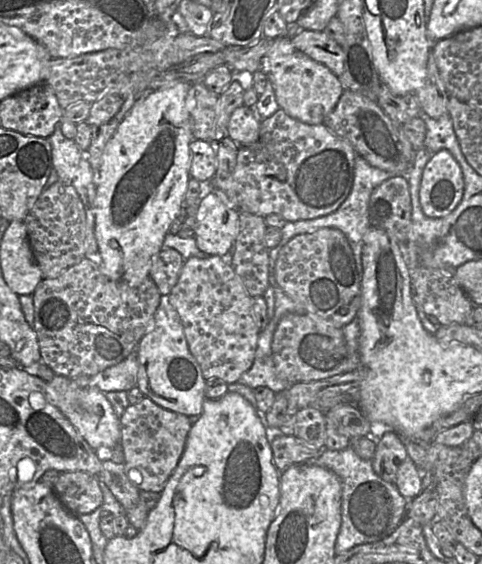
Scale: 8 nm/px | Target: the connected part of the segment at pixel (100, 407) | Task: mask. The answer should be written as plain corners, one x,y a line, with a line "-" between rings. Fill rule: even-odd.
42,360
23,369
46,382
48,401
63,413
92,449
97,450
100,447
113,449
120,445
120,418
116,416
105,393
97,388
79,387
73,378
55,374

